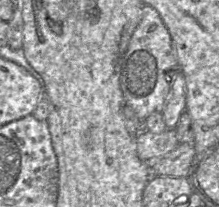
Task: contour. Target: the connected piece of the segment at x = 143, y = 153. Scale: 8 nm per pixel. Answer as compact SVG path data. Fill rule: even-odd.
M166 129L161 133L142 130L136 136L137 155L147 166L173 151L178 144L175 129Z

